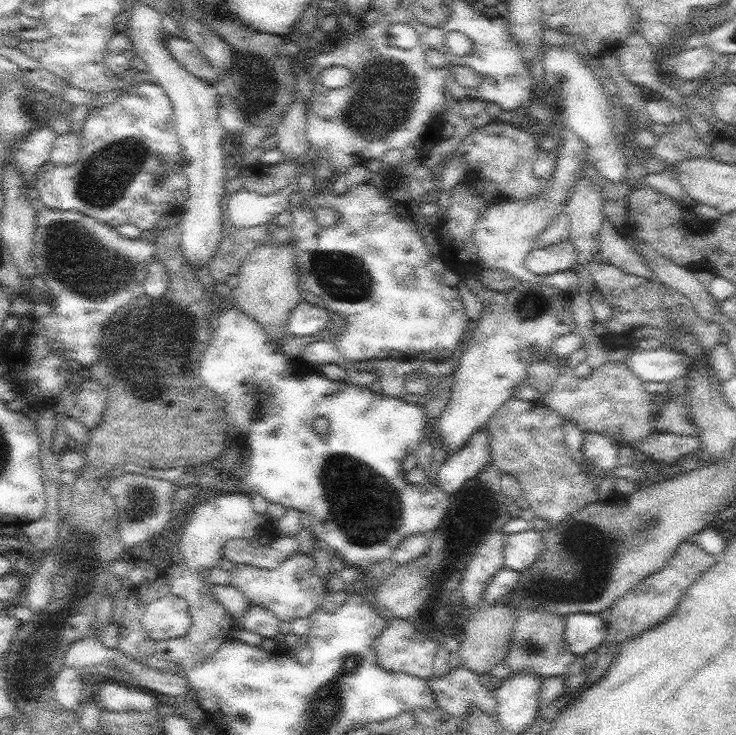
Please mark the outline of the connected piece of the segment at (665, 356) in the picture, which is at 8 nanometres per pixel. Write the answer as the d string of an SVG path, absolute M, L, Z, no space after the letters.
M670 347L634 350L627 355L625 363L643 382L670 383L676 379L687 379L687 372L693 363L687 354L680 354Z

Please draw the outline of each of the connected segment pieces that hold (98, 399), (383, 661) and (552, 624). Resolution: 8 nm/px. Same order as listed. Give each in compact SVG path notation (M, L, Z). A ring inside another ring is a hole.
M91 376L77 388L76 403L67 417L80 421L89 432L94 431L102 423L106 402L106 388Z
M390 617L383 633L374 641L377 661L386 671L401 672L430 680L433 676L433 662L439 649L439 640L429 637L403 618Z
M544 609L520 611L509 642L509 651L504 663L508 663L511 674L532 672L542 680L565 675L568 676L572 663L577 658L567 647L564 640L564 629L567 616L546 612Z

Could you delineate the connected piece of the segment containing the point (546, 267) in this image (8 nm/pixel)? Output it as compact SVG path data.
M566 238L547 247L536 246L526 257L525 267L540 276L574 268L577 252L573 242Z

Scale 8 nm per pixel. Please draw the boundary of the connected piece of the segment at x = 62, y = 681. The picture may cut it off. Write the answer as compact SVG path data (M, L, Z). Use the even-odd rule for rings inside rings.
M65 666L63 670L56 676L54 684L54 696L56 702L64 709L70 711L80 711L82 707L82 699L86 688L82 688L81 671L77 668Z

